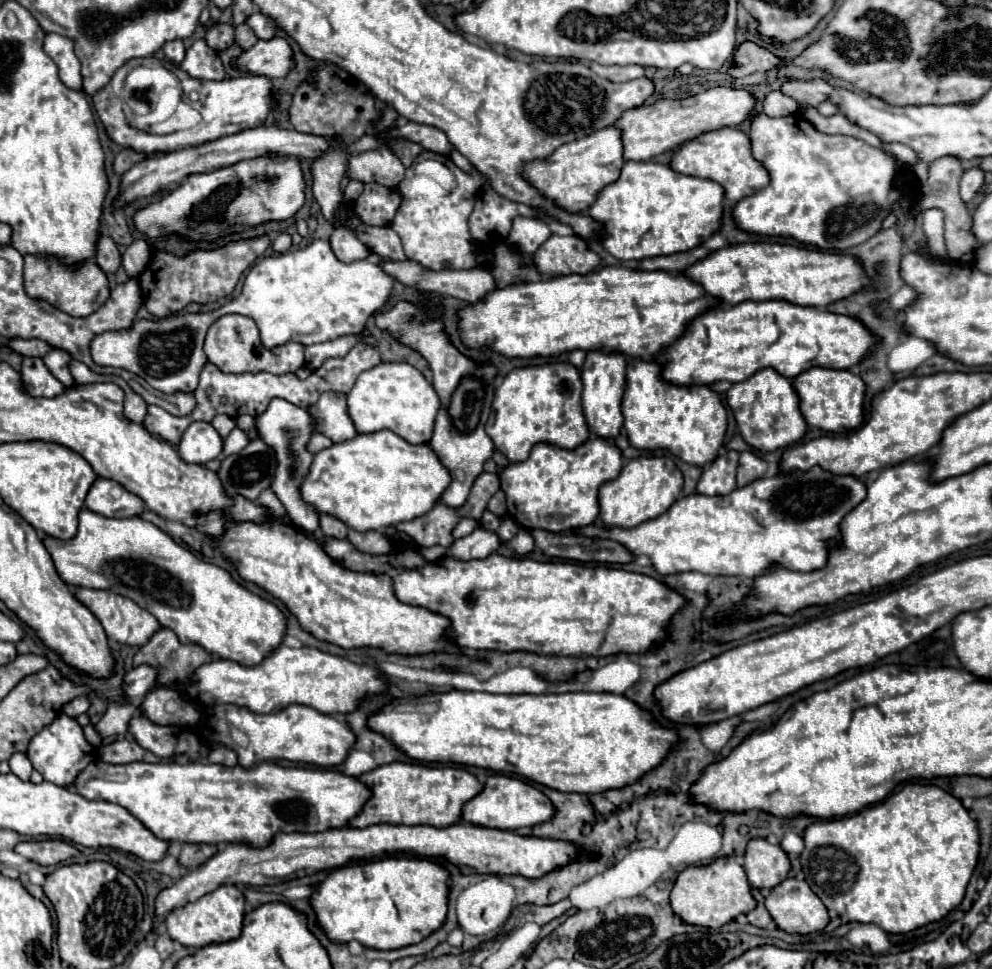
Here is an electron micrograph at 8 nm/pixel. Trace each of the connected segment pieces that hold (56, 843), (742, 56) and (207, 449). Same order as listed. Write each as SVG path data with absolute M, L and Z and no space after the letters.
M32 840L32 842L20 842L14 848L18 854L30 858L32 862L40 864L40 866L50 866L50 864L58 864L64 862L72 856L78 854L76 846L64 842L64 840Z
M744 42L738 46L734 58L730 60L728 74L734 78L742 78L752 72L766 72L768 68L778 66L778 64L780 60L772 52L766 52L754 42Z
M192 422L184 432L178 454L184 462L204 464L222 454L222 438L208 422Z

